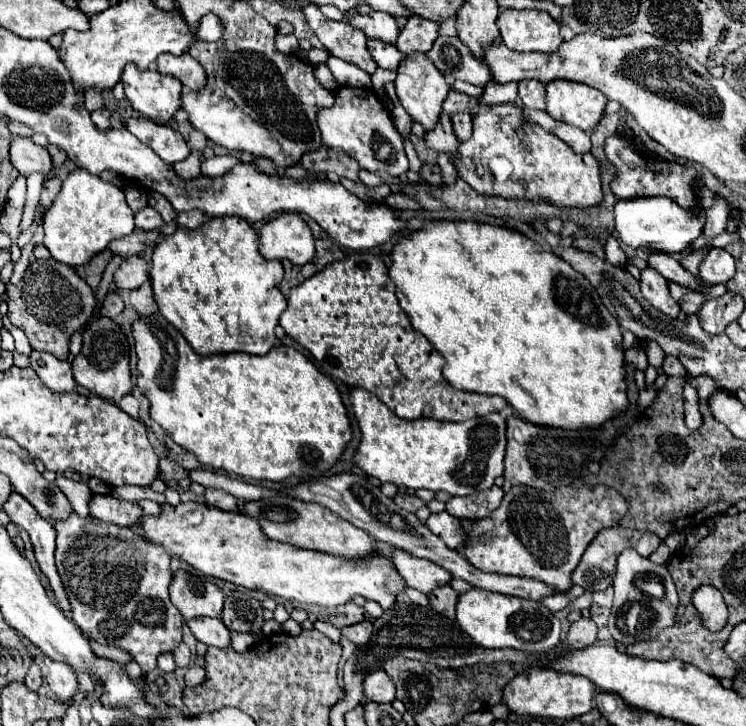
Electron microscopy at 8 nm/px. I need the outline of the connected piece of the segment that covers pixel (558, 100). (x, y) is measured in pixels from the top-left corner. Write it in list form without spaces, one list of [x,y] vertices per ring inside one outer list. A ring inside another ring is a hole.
[[[551,81],[547,83],[547,113],[563,123],[575,125],[583,131],[593,131],[599,123],[607,97],[583,83]]]

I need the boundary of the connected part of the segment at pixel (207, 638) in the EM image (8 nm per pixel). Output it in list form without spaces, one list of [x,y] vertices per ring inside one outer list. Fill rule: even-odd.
[[[197,617],[197,619],[189,619],[187,627],[191,629],[193,637],[205,645],[213,645],[213,647],[231,647],[229,643],[229,629],[219,621],[219,619],[211,619],[211,617]]]

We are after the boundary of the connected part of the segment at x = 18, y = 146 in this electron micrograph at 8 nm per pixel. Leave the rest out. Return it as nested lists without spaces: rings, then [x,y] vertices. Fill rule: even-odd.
[[[15,135],[11,141],[9,157],[11,157],[13,167],[23,177],[27,177],[29,173],[35,173],[35,171],[43,171],[43,173],[51,171],[51,157],[49,157],[47,149],[35,145],[31,141],[31,137]]]

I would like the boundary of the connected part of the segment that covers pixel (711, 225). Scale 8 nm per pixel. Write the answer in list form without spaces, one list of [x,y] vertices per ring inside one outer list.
[[[719,199],[717,205],[713,209],[707,209],[707,223],[705,223],[705,229],[703,229],[703,235],[705,237],[717,237],[721,235],[725,229],[727,229],[727,201],[725,199]]]

